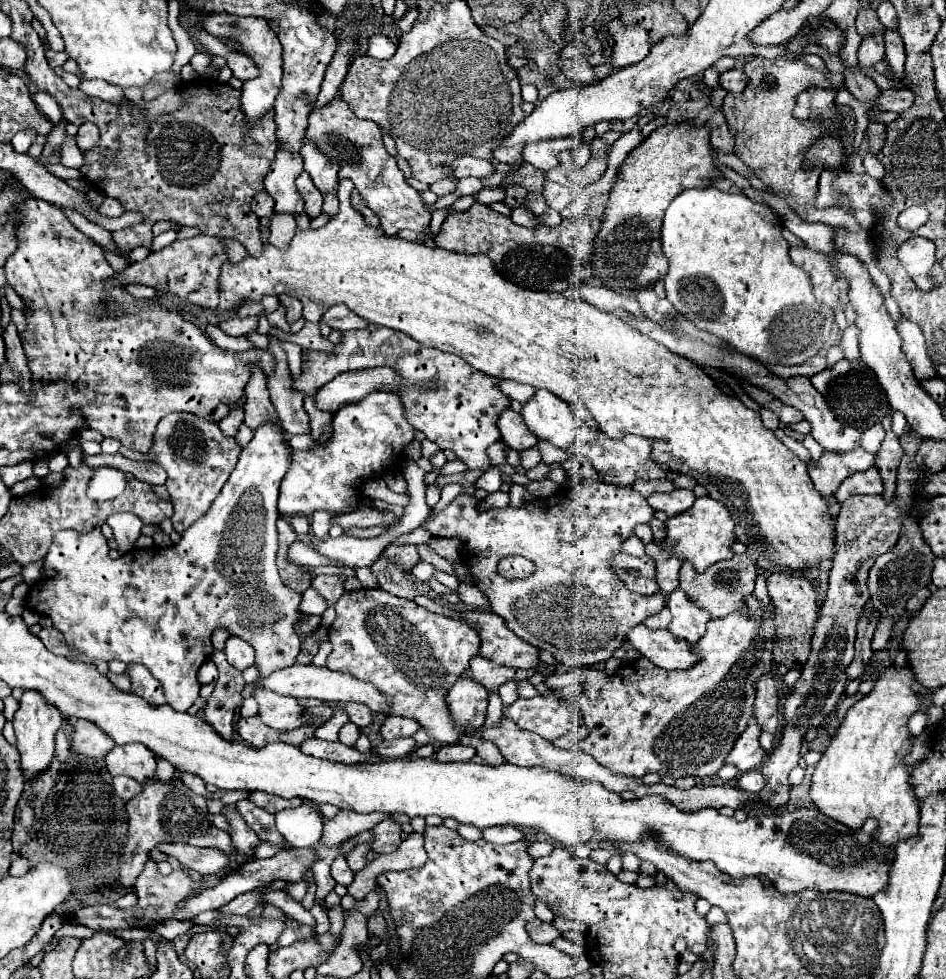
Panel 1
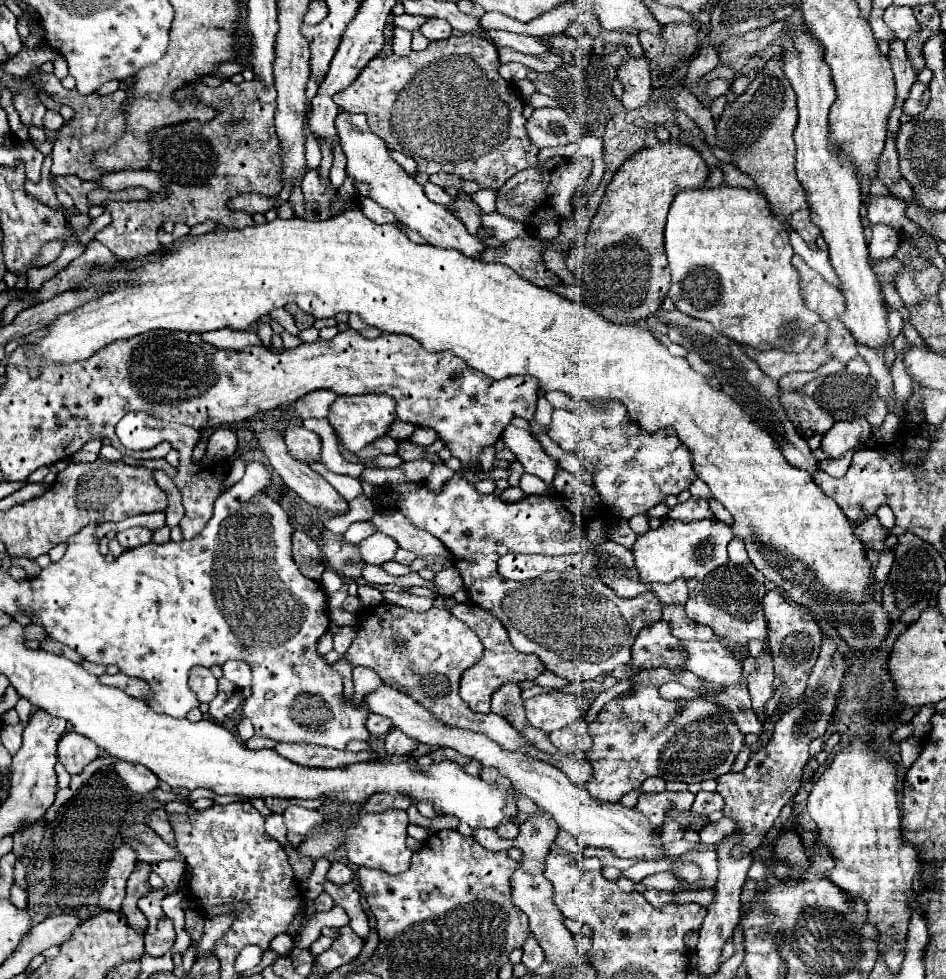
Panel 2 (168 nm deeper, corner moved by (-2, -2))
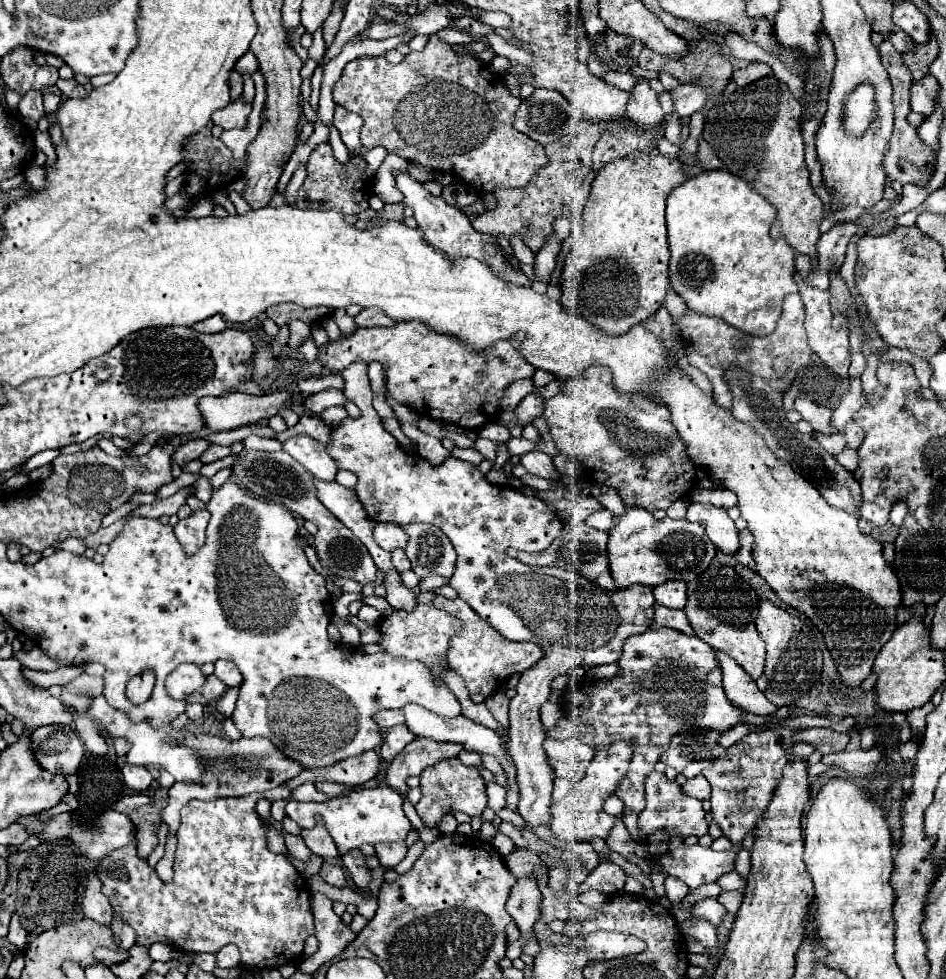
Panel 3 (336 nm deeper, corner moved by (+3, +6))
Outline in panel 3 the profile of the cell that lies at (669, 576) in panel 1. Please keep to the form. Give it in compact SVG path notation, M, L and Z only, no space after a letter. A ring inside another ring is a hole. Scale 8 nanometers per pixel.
M665 581L655 587L655 599L659 605L671 609L683 609L687 603L687 583L683 581Z

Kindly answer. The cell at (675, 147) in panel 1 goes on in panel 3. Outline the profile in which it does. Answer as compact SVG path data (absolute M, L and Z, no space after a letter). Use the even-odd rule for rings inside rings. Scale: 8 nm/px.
M651 151L651 153L645 153L645 155L635 155L635 157L625 157L625 159L619 159L619 161L611 161L597 173L597 177L591 185L591 195L589 195L589 199L585 203L585 209L583 209L581 235L571 245L571 251L565 259L565 267L563 267L563 275L561 275L561 305L563 305L563 309L571 311L571 315L587 319L589 323L593 323L595 327L599 327L607 335L623 335L631 327L635 327L637 323L651 317L663 305L665 293L669 289L669 243L667 243L667 227L665 227L665 199L669 197L669 193L677 185L681 185L687 179L689 179L689 175L685 173L685 167L679 163L679 159L663 157L657 151Z

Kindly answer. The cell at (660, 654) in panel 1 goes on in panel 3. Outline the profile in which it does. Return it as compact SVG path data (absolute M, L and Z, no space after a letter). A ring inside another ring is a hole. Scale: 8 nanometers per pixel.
M721 651L715 653L723 667L723 689L727 699L749 713L765 715L765 717L773 715L777 707L765 699L765 695L757 689L755 681L729 655L723 655Z

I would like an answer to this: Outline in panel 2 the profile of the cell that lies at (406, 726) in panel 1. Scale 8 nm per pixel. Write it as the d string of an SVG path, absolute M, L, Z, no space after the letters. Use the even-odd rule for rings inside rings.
M392 729L386 735L386 751L388 751L388 755L406 755L406 753L410 753L414 749L418 749L416 739L408 737L400 729Z

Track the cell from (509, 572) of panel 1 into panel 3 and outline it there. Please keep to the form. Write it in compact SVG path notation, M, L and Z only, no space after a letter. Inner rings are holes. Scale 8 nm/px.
M565 523L563 533L549 545L549 549L545 549L541 553L509 551L509 555L517 557L519 561L525 561L527 565L549 565L549 567L561 567L561 569L575 571L575 573L583 575L585 579L597 583L601 589L613 591L615 583L613 583L611 573L609 573L609 561L607 561L607 551L605 551L607 539L609 539L609 533L597 531L585 523Z

